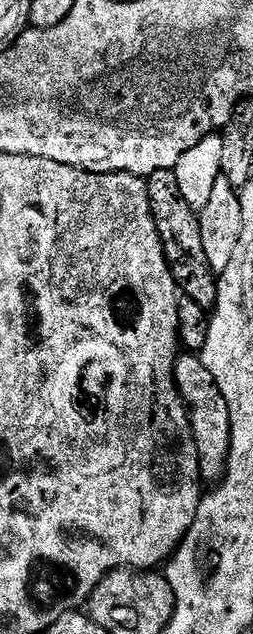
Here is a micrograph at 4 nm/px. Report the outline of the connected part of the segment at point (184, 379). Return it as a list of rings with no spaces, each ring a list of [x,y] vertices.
[[[183,353],[175,360],[175,388],[183,398],[191,416],[191,432],[197,447],[199,458],[199,474],[211,485],[222,480],[227,469],[227,454],[231,448],[231,418],[229,407],[225,405],[225,397],[221,397],[221,389],[217,381],[213,381],[213,373],[205,369],[202,358],[195,353]]]

